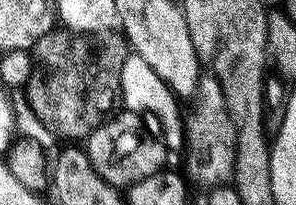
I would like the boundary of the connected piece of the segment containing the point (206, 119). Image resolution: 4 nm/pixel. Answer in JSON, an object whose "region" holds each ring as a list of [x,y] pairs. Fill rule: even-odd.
{"region":[[[210,72],[200,75],[200,82],[194,91],[196,99],[192,102],[192,111],[186,114],[184,129],[183,169],[193,183],[200,186],[215,188],[231,183],[234,172],[234,156],[236,155],[236,129],[228,115],[226,98],[218,80]],[[188,169],[188,170],[187,170]],[[192,178],[193,179],[192,179]]]}

